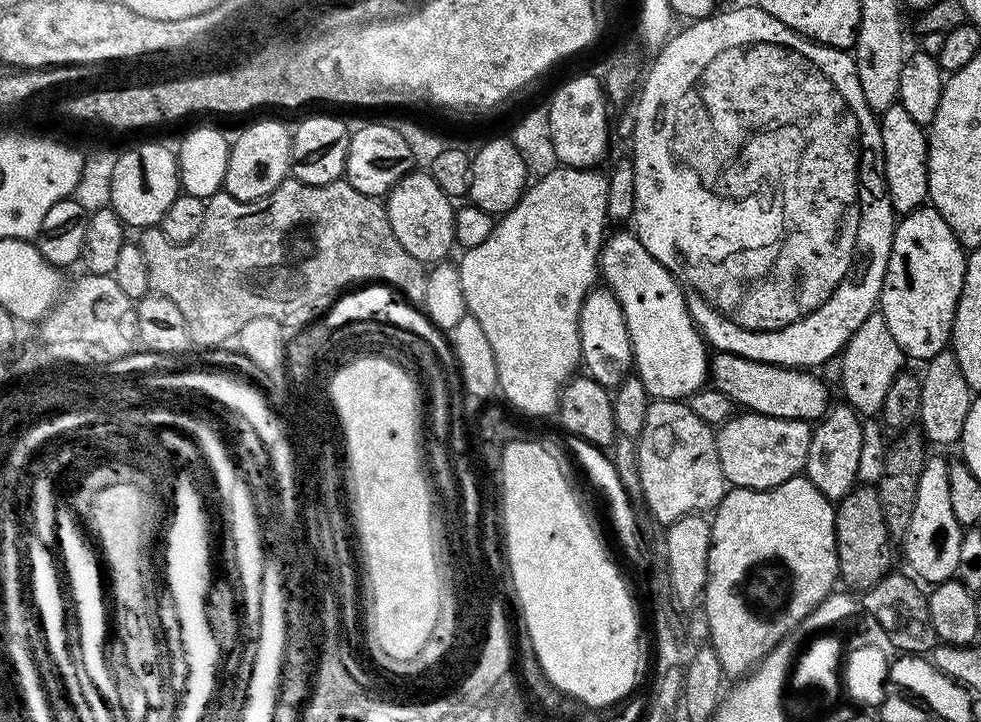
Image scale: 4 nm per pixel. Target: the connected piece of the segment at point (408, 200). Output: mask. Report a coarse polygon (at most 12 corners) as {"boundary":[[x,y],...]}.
{"boundary":[[413,170],[386,197],[402,250],[433,266],[456,244],[453,197]]}

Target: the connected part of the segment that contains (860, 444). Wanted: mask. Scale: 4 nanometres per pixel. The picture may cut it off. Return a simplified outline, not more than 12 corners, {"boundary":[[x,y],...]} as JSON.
{"boundary":[[833,403],[812,429],[804,472],[833,502],[857,487],[862,417]]}

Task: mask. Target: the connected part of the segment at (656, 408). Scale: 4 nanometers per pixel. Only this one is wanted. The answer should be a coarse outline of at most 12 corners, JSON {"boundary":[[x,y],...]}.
{"boundary":[[649,403],[642,504],[667,526],[726,491],[716,433],[687,403]]}

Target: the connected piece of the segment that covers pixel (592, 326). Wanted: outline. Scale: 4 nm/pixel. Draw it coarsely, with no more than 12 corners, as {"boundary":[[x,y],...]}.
{"boundary":[[597,286],[582,302],[580,358],[615,390],[633,371],[618,298]]}

